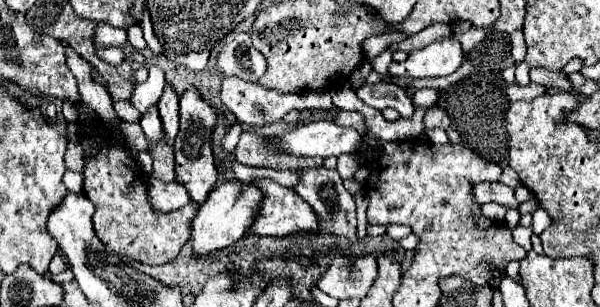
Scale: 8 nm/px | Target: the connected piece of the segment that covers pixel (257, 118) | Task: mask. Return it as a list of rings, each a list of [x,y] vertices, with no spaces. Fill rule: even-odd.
[[[224,77],[222,79],[222,103],[236,115],[236,119],[250,123],[250,125],[268,125],[274,121],[280,121],[288,111],[302,109],[300,105],[308,105],[308,109],[332,109],[334,103],[327,91],[302,91],[300,93],[280,93],[264,89],[262,85],[250,85],[248,81],[236,79],[236,77]]]

